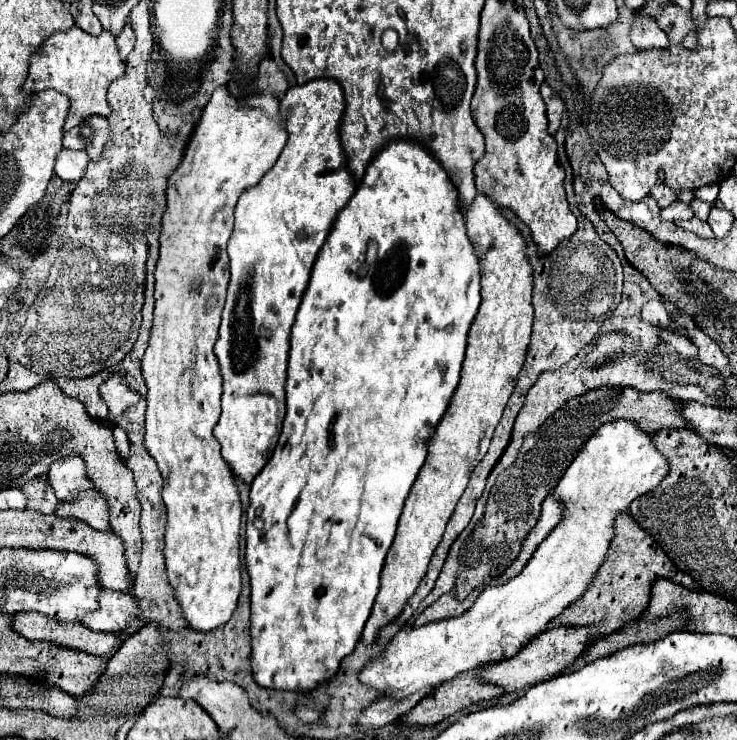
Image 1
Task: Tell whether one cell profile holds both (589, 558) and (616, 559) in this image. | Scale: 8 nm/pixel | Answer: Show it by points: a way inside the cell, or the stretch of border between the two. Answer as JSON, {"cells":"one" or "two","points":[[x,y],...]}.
{"cells":"two","points":[[547,626],[565,608],[574,604],[587,591],[609,551],[609,546],[614,536],[615,518],[619,514],[628,511]]}

